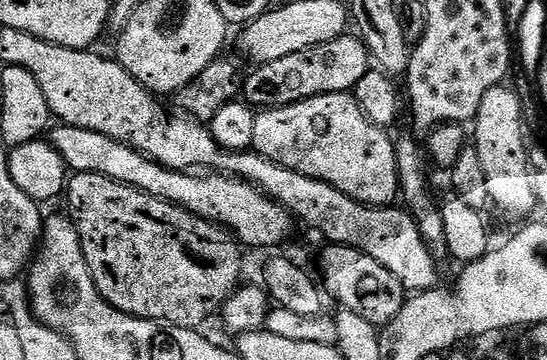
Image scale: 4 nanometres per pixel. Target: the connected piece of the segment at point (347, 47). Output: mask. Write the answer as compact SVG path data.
M346 33L335 41L327 41L323 45L279 57L279 61L262 63L254 66L252 70L243 79L244 102L253 109L286 107L311 97L340 91L352 92L371 70L371 56L356 34Z

